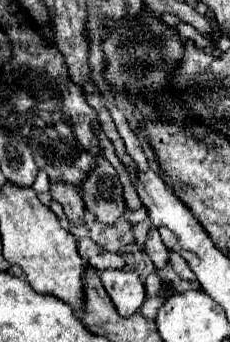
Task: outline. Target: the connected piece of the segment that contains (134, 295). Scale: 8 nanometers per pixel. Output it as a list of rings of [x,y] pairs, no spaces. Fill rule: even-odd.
[[[103,270],[101,282],[105,286],[105,292],[113,300],[119,316],[129,318],[135,314],[143,300],[145,300],[145,288],[137,272],[133,270]]]

